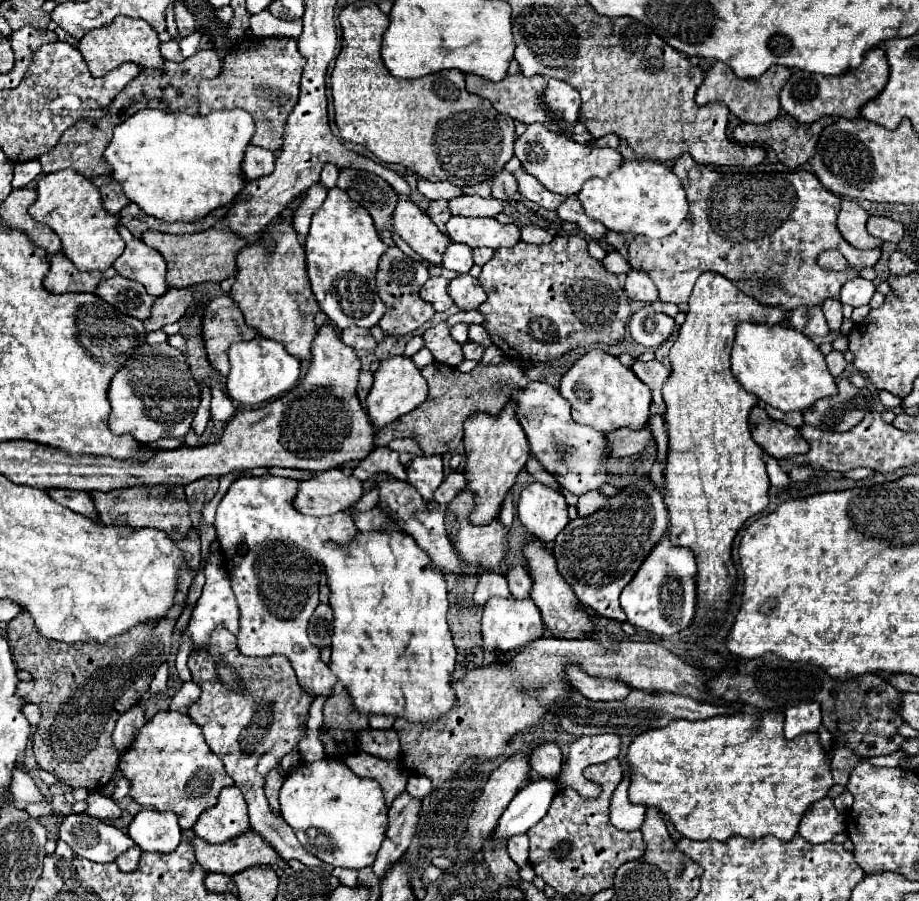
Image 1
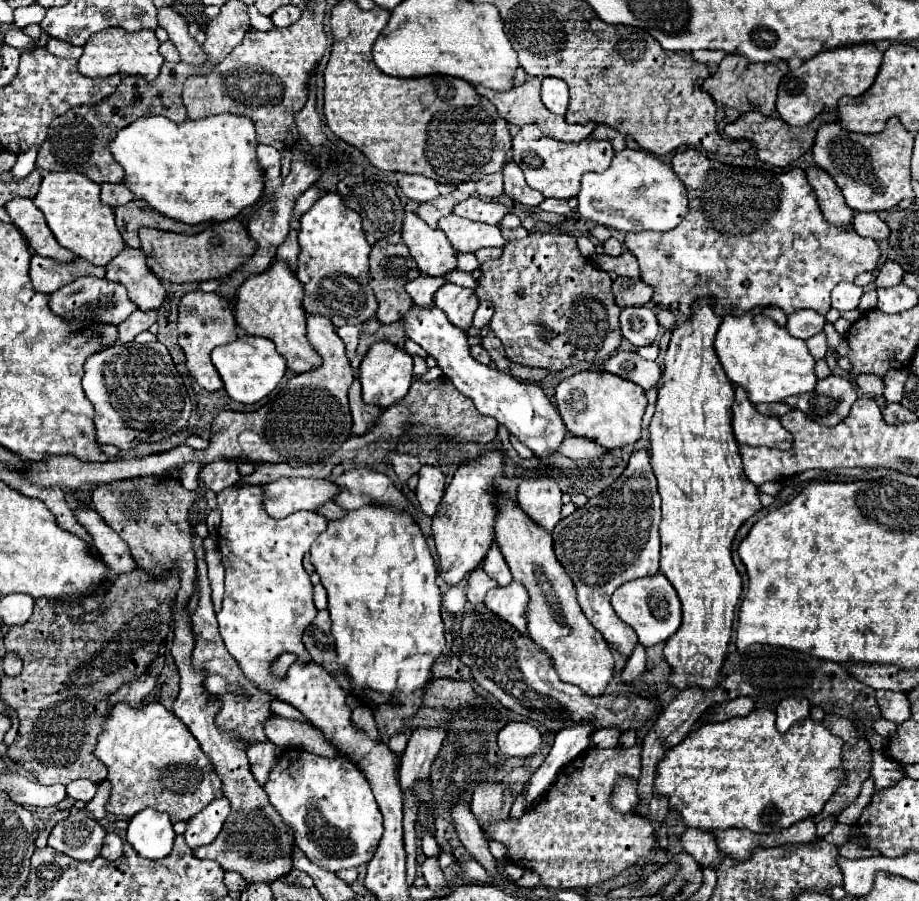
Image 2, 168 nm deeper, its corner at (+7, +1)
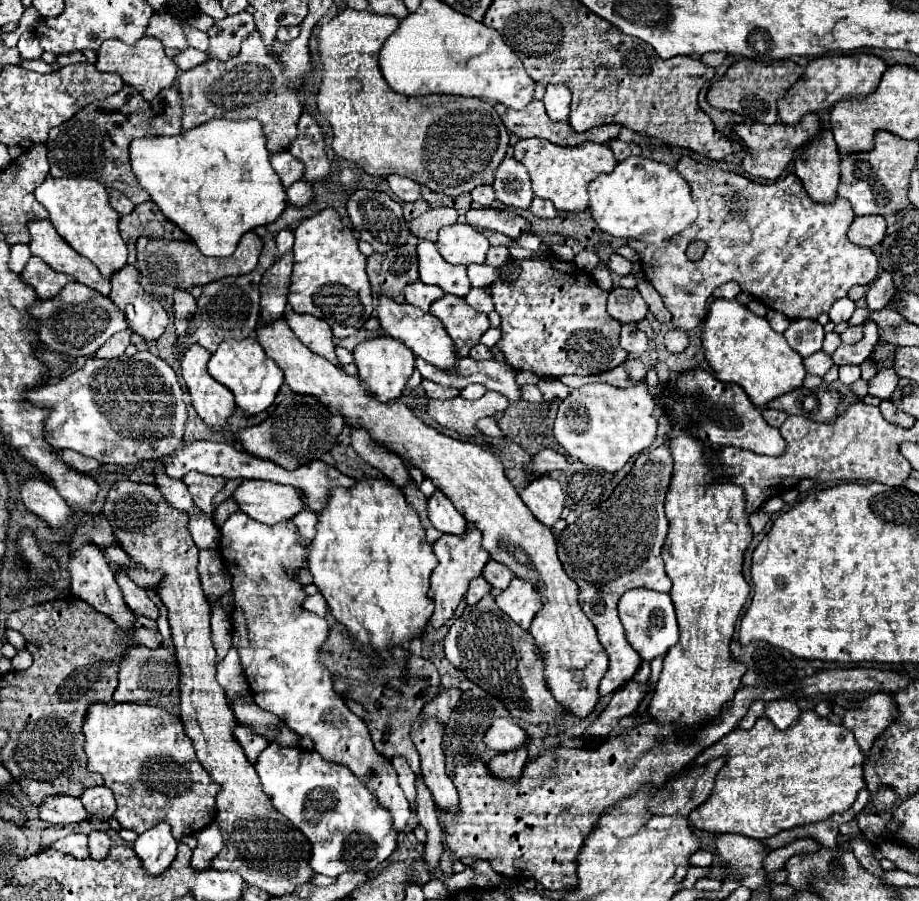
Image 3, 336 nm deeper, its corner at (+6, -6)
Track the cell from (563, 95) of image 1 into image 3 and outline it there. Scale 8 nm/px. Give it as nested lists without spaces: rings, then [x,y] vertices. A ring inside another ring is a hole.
[[[547,85],[545,93],[545,109],[547,115],[555,121],[565,121],[569,117],[569,107],[571,107],[571,91],[567,91],[565,85]]]

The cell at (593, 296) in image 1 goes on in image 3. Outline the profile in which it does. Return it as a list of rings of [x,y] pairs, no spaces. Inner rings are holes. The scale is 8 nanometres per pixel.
[[[539,251],[535,259],[515,261],[521,265],[521,275],[513,283],[495,283],[491,297],[495,311],[501,315],[503,339],[499,351],[515,371],[531,371],[539,377],[561,375],[597,375],[615,369],[627,359],[627,351],[619,345],[621,323],[611,319],[605,309],[607,293],[597,287],[593,277],[579,269],[575,263],[559,261],[551,251]]]

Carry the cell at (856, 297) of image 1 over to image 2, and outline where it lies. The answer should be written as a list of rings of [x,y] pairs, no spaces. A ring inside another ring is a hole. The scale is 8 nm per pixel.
[[[840,282],[832,290],[832,308],[836,310],[854,310],[860,304],[862,288],[854,282]]]

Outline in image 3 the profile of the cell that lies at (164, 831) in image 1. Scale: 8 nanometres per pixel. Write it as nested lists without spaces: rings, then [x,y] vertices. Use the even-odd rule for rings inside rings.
[[[159,823],[153,829],[139,835],[133,849],[141,859],[145,873],[157,877],[171,867],[177,855],[177,841],[171,835],[171,827],[167,823]]]

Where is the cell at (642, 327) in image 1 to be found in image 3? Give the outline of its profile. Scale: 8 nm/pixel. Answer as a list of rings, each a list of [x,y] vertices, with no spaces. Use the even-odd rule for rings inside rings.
[[[627,323],[621,329],[621,347],[631,355],[641,355],[647,349],[647,337],[635,325]]]

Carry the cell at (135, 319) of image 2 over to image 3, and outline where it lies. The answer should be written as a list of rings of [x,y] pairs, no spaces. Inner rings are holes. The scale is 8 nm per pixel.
[[[125,329],[117,335],[113,335],[107,343],[103,343],[103,347],[95,353],[95,357],[99,359],[113,359],[113,357],[121,357],[123,351],[129,345],[129,337],[131,337],[131,329]]]

